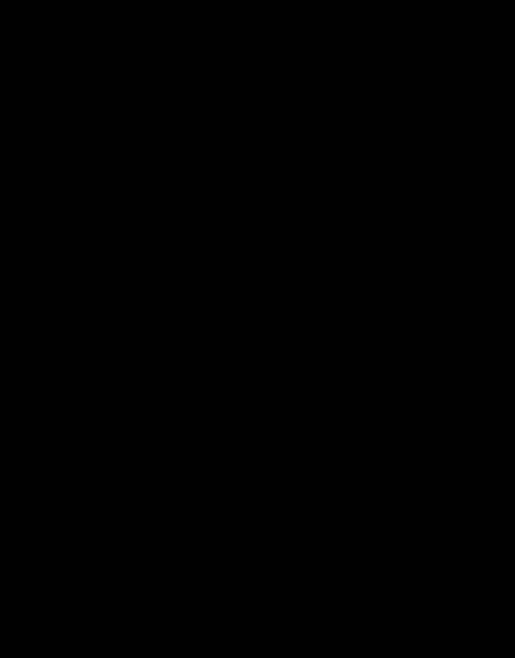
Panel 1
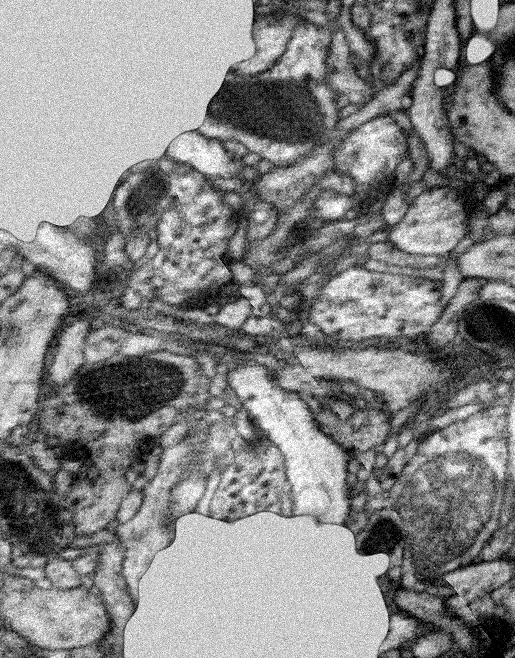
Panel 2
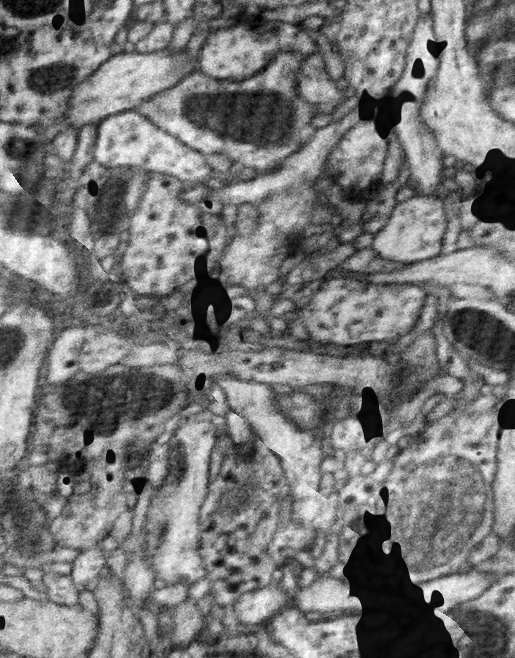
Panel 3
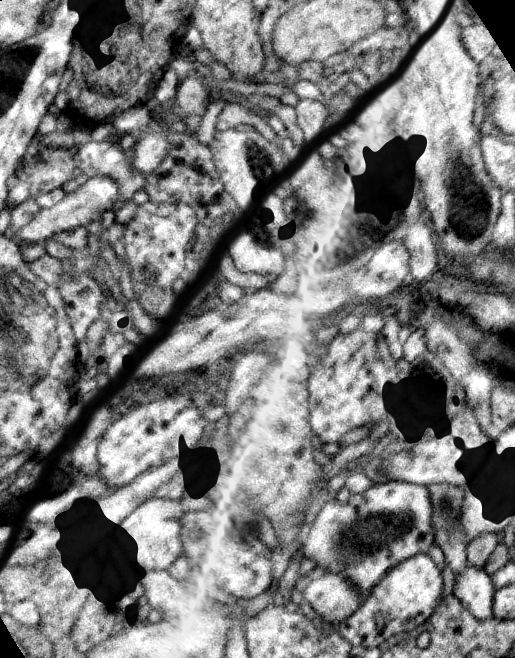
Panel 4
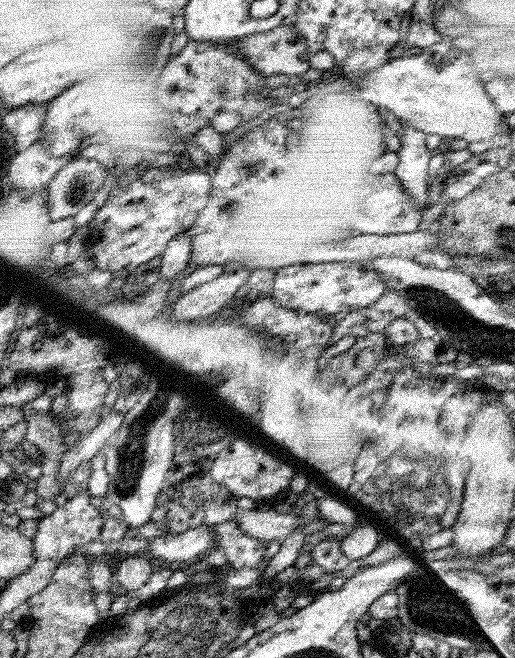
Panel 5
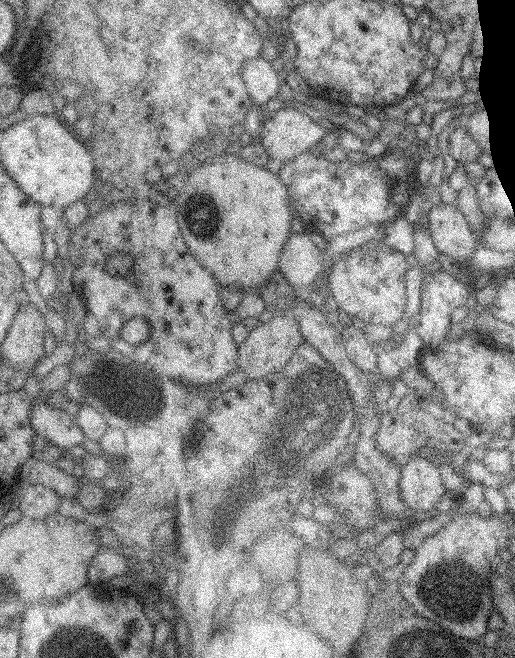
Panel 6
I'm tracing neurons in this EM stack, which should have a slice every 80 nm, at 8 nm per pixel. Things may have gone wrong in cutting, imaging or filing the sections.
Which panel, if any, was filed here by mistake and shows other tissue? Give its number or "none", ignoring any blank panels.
6

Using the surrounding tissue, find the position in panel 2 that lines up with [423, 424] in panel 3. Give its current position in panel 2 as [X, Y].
[435, 418]

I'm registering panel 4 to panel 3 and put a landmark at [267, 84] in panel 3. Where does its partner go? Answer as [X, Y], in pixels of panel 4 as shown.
[362, 578]

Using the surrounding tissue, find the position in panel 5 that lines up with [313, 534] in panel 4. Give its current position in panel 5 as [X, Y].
[269, 112]

